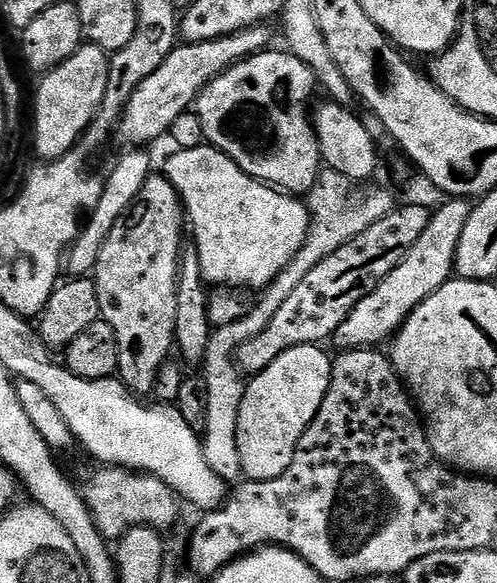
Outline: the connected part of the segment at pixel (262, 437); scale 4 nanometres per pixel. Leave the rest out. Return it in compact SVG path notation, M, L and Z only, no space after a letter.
M320 345L287 348L279 360L248 379L237 429L241 473L248 481L275 480L291 468L299 440L315 420L331 384L333 363L321 349Z

